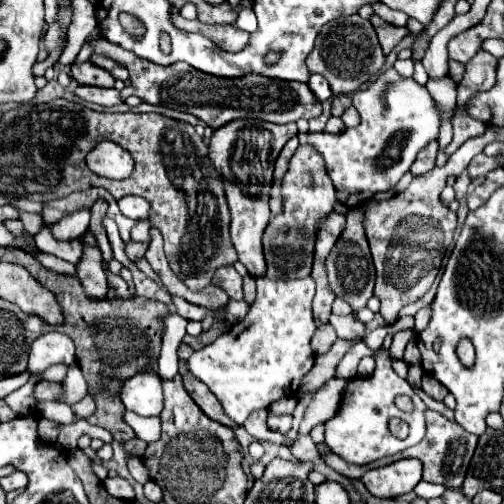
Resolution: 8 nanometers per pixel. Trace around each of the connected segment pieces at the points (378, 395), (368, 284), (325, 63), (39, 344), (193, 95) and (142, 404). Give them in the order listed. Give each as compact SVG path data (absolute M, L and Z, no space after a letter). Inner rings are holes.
M380 347L374 353L376 359L376 369L372 375L368 377L352 377L346 385L342 403L338 409L338 413L324 423L324 431L326 431L326 445L330 447L332 453L340 455L344 461L354 463L354 465L366 465L372 463L376 459L400 453L412 445L416 445L418 441L424 439L424 411L426 405L422 403L422 399L416 395L416 391L408 385L406 379L400 379L394 369L392 369L392 361L390 361L390 353L388 349ZM396 395L408 395L410 399L414 399L414 411L412 413L404 413L394 405ZM392 417L400 417L404 419L412 433L408 435L408 439L396 439L390 429L388 429L388 421Z
M350 209L348 215L346 215L346 229L340 237L340 241L334 245L328 261L326 261L326 267L328 267L328 279L330 279L330 285L332 285L332 291L348 301L354 309L354 313L362 307L366 307L368 299L372 297L372 291L374 291L374 263L372 263L372 255L370 255L370 249L368 249L368 241L366 241L366 233L364 233L364 215L360 209Z
M350 15L340 21L330 21L322 27L306 63L310 73L324 75L330 83L330 89L338 95L358 91L366 81L378 75L384 65L384 53L372 23L360 15Z
M56 331L44 333L32 343L28 371L38 373L38 371L44 371L46 367L50 367L54 363L65 365L76 363L72 339L68 335L56 333Z
M106 39L92 43L96 53L110 55L116 61L122 61L124 67L130 71L130 95L140 97L142 101L150 105L164 105L176 111L192 113L194 117L202 119L208 127L218 129L226 125L232 119L246 119L256 117L262 121L272 123L290 123L298 119L312 119L322 113L322 103L314 97L310 87L306 83L298 81L272 81L268 77L260 75L248 75L240 79L220 79L220 77L208 77L208 73L200 73L192 69L190 65L176 63L170 67L152 65L150 61L144 61L136 57L134 53L124 51L118 45L112 45Z
M142 373L142 375L130 377L121 388L120 397L126 409L142 417L160 415L160 409L162 409L160 377L156 373Z

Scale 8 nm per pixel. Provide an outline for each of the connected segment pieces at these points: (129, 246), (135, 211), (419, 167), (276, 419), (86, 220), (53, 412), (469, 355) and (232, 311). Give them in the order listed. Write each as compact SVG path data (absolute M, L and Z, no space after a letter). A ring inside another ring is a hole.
M133 240L126 243L126 255L132 262L137 262L140 258L145 256L145 243L135 242Z
M134 195L122 197L122 199L118 201L118 205L120 205L120 211L122 211L126 217L134 219L134 221L146 219L146 217L148 217L148 211L150 211L148 201L144 201L142 197L134 197Z
M430 141L416 157L416 161L412 163L410 171L412 175L424 175L426 171L430 171L434 167L434 159L436 159L436 153L438 153L438 141Z
M268 415L268 429L278 433L288 433L292 427L292 415Z
M82 209L64 217L60 223L52 225L50 231L60 241L72 241L80 239L88 231L88 225L90 225L90 209Z
M57 401L37 403L37 411L42 417L58 421L62 424L74 423L75 414L69 405Z
M462 339L462 341L460 341L456 353L458 353L460 361L464 361L464 365L466 365L468 369L474 365L474 347L472 347L472 343L470 343L468 339Z
M228 301L226 311L224 311L222 319L230 321L230 323L238 323L240 319L244 319L244 317L246 317L248 309L250 309L250 307L248 307L244 301Z

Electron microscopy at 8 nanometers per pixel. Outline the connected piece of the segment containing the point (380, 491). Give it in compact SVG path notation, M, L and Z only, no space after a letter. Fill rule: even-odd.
M400 459L398 463L372 469L362 477L366 489L378 499L394 499L412 491L422 479L422 465L416 459Z

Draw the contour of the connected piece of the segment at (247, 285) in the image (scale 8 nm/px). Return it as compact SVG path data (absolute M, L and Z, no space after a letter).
M246 275L246 277L244 277L244 301L246 301L248 305L252 305L252 303L254 303L254 299L256 299L256 285L254 285L254 277Z

